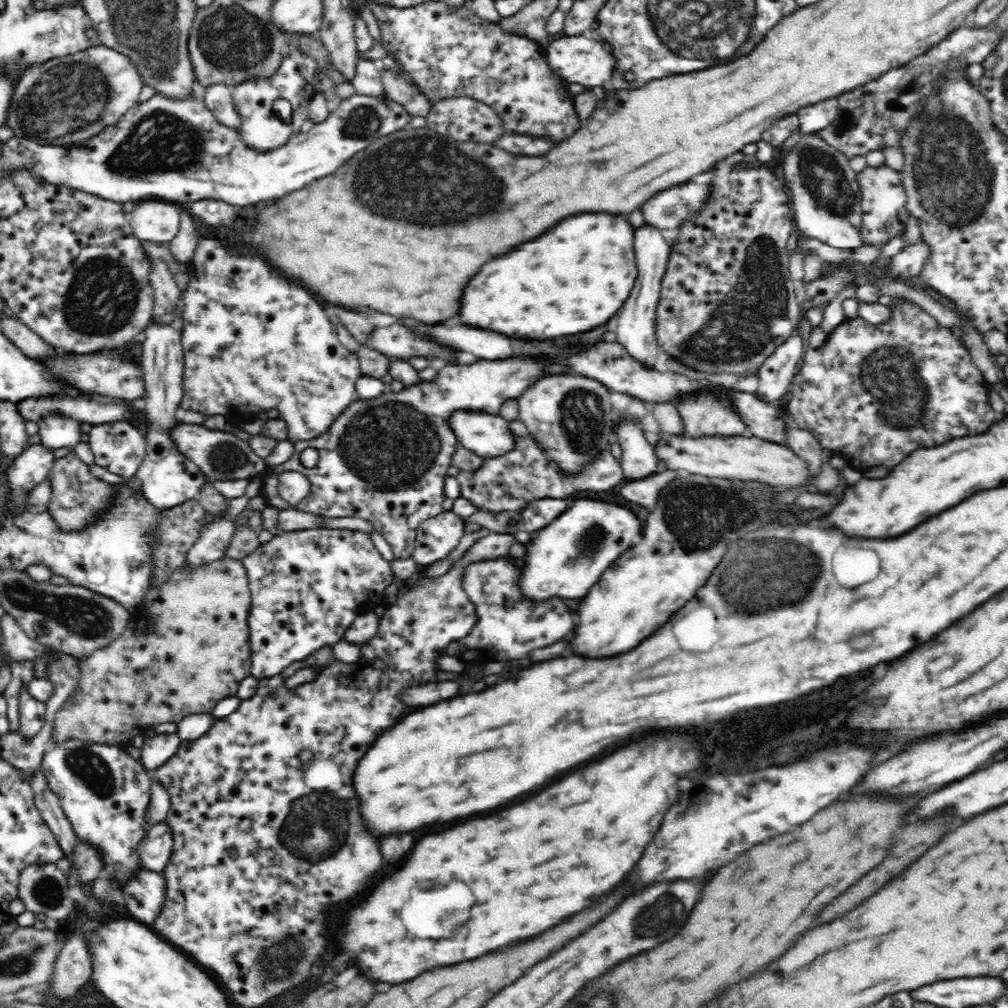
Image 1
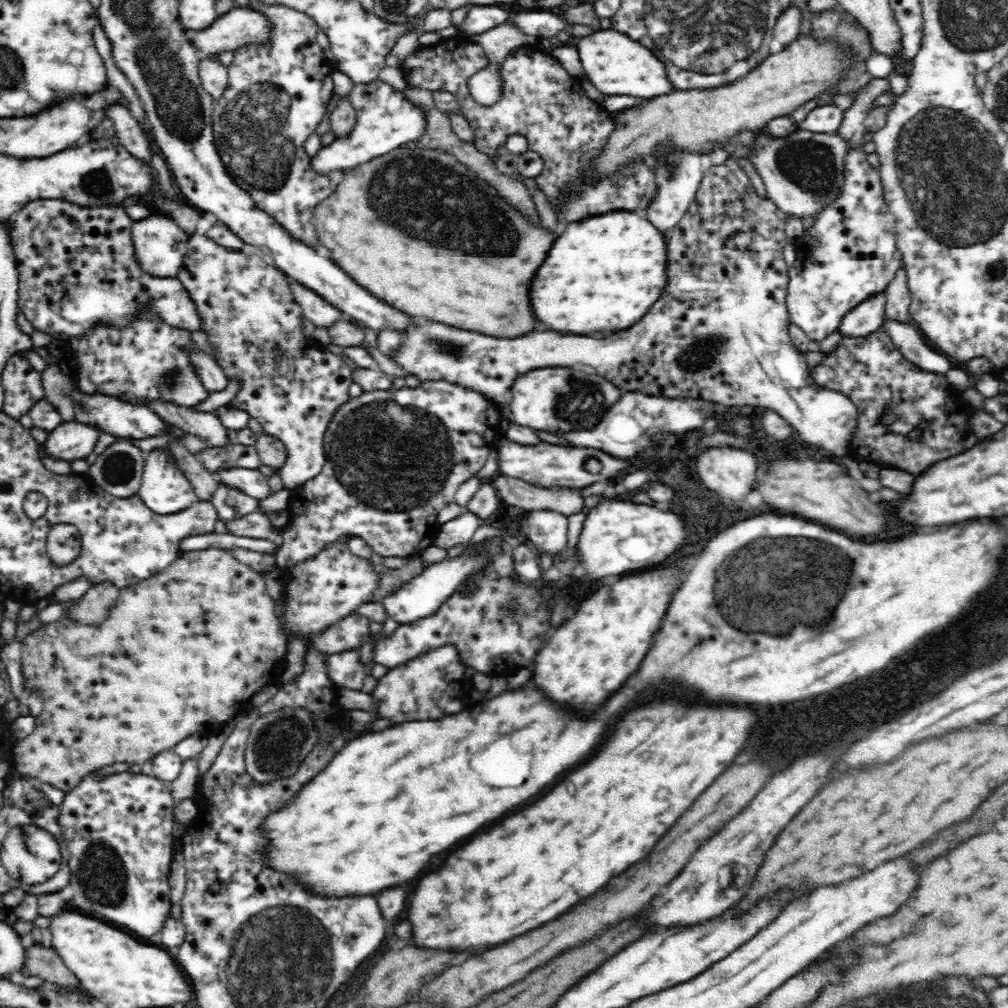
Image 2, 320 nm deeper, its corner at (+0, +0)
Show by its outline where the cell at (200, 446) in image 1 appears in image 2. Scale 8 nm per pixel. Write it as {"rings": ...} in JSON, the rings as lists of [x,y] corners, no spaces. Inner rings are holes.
{"rings":[[[231,468],[221,470],[216,476],[228,486],[240,489],[244,494],[258,501],[272,496],[274,492],[268,485],[268,477],[258,469]]]}

